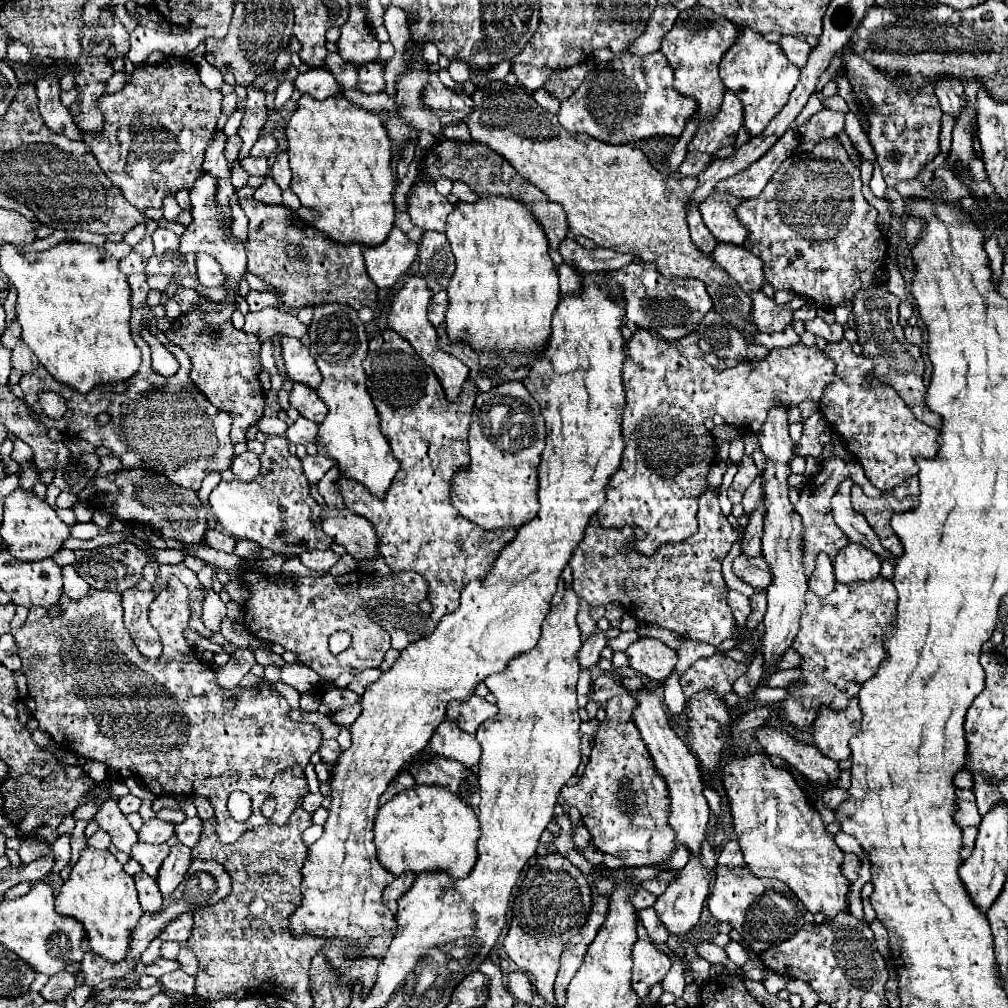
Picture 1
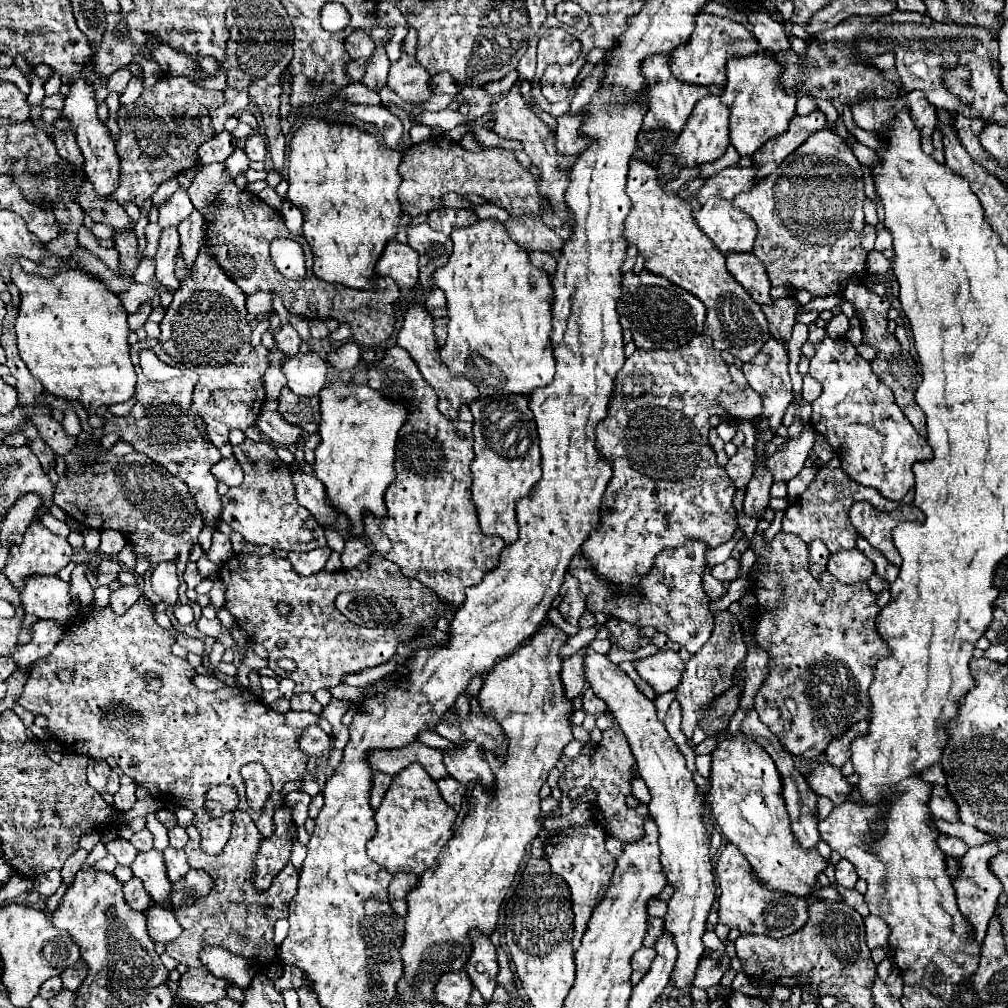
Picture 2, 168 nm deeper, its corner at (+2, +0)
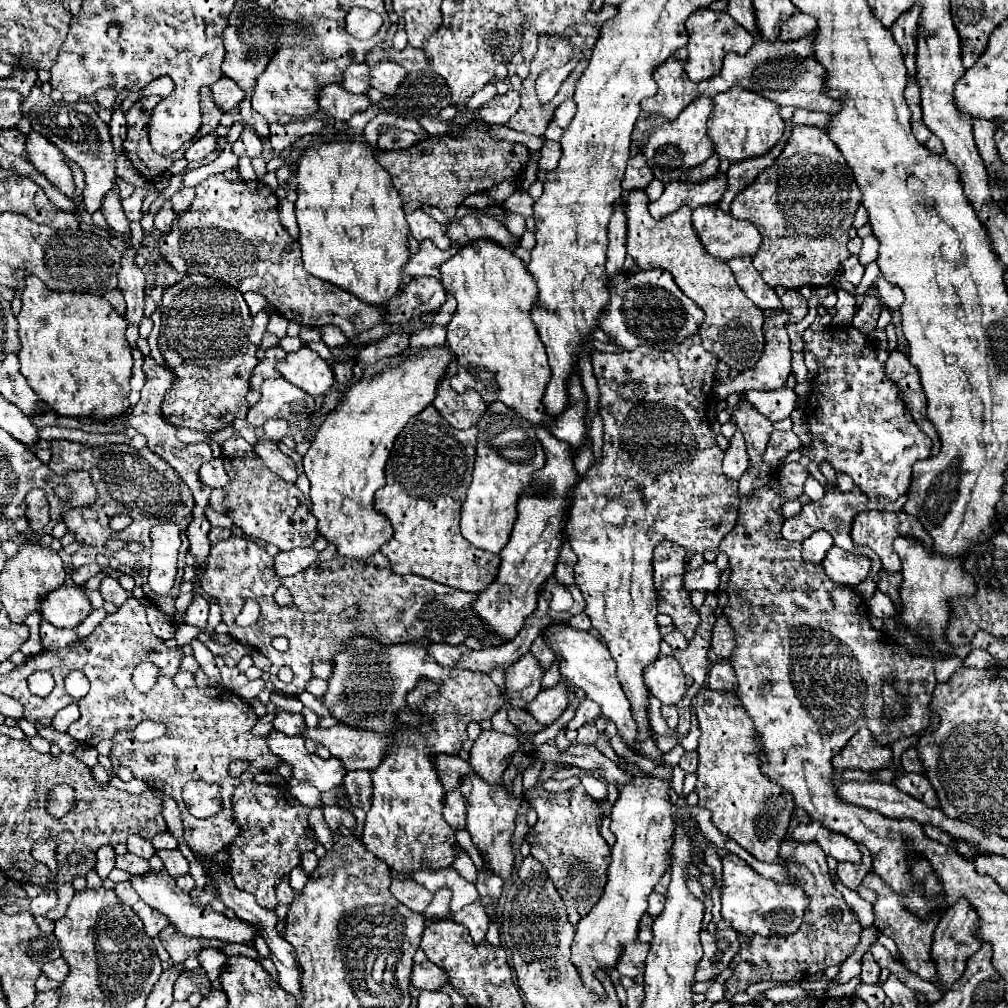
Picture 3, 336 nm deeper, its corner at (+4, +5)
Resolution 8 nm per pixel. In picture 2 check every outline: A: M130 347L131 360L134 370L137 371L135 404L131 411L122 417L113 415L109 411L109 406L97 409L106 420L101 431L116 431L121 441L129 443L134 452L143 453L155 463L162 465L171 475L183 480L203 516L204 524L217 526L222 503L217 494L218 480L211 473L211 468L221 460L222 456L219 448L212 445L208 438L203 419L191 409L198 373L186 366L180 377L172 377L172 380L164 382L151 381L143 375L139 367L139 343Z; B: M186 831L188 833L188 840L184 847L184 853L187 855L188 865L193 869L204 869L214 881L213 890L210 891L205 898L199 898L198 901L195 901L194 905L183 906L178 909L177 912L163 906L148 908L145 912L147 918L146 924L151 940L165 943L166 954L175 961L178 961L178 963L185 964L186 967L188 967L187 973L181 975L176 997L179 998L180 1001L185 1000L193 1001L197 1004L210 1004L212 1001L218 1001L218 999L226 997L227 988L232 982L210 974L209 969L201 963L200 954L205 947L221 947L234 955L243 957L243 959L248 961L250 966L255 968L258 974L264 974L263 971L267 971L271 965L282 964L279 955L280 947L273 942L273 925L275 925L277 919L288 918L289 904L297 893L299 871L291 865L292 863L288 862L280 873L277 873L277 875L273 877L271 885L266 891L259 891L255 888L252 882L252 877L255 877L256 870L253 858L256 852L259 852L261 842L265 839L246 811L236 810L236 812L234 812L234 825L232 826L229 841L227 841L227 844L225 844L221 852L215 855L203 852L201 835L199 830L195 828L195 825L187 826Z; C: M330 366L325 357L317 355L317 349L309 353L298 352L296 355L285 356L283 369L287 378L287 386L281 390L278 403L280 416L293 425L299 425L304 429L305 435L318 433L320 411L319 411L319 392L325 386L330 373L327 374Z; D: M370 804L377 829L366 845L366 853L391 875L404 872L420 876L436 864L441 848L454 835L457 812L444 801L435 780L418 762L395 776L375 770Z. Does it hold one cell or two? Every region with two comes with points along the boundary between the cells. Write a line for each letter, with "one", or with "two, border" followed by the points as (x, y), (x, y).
A: one
B: two, border (176, 912), (182, 932), (173, 940), (165, 943)
C: two, border (287, 386), (302, 396), (317, 396)
D: two, border (393, 776), (386, 792), (382, 796), (382, 801), (374, 810)

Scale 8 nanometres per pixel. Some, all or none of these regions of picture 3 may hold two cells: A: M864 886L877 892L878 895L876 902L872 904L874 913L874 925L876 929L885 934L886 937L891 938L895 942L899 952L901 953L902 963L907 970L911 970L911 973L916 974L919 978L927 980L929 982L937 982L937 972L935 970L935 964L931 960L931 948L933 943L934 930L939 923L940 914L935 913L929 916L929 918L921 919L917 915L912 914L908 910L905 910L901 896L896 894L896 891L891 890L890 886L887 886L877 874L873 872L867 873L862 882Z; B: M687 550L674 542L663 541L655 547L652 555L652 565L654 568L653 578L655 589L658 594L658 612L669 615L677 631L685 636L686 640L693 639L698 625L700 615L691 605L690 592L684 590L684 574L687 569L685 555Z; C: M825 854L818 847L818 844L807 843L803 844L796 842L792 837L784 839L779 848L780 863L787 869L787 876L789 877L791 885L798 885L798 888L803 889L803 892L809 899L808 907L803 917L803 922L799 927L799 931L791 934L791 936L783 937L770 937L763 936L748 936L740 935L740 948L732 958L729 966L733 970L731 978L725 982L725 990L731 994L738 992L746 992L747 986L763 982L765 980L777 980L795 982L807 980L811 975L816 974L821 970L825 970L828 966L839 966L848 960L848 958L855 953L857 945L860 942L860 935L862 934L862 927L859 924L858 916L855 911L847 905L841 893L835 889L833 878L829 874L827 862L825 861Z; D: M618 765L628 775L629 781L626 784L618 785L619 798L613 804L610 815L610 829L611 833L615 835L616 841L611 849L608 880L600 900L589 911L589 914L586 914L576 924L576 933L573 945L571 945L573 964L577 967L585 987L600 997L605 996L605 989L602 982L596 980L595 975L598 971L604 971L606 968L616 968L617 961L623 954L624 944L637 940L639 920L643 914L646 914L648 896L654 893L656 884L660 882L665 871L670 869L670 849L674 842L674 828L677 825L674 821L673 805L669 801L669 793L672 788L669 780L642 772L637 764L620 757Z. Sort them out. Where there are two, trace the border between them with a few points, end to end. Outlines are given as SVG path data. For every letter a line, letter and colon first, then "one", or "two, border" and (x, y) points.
A: one
B: one
C: one
D: one

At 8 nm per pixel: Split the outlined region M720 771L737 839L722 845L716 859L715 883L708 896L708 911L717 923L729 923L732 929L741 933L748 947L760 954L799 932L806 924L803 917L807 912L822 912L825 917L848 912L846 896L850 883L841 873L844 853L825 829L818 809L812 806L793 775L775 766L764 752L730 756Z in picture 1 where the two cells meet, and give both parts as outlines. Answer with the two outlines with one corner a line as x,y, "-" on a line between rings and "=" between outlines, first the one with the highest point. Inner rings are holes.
764,752
752,755
730,756
721,766
721,781
725,787
736,841
741,846
745,863
753,876
759,879
779,880
791,891
797,900
807,908
807,912
822,912
825,917
834,917
839,912
848,912
847,890
849,882
842,877
841,863
844,853
837,847
834,837
827,832
820,813
808,800
793,775
788,770
775,766
770,756
=
736,840
728,841
718,851
713,879
715,883
708,896
708,911
717,923
729,923
732,929
741,933
756,954
787,941
806,924
803,917
807,908
797,900
793,891
779,880
753,876

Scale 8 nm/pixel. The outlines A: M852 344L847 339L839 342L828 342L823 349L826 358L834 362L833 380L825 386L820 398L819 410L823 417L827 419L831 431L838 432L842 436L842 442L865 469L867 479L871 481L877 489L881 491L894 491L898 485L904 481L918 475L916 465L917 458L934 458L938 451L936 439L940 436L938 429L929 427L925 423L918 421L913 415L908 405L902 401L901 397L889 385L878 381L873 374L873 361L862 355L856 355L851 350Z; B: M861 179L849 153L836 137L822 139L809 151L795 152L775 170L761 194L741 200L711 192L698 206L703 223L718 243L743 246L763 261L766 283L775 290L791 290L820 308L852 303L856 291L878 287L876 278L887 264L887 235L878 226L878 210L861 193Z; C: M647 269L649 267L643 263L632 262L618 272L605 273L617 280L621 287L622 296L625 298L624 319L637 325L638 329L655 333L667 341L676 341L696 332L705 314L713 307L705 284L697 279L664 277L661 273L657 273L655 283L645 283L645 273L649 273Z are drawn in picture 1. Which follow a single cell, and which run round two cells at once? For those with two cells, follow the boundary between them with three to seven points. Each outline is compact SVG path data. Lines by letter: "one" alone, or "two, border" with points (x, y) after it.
A: one
B: two, border (741, 200), (735, 208), (735, 213), (748, 232), (743, 245)
C: one

